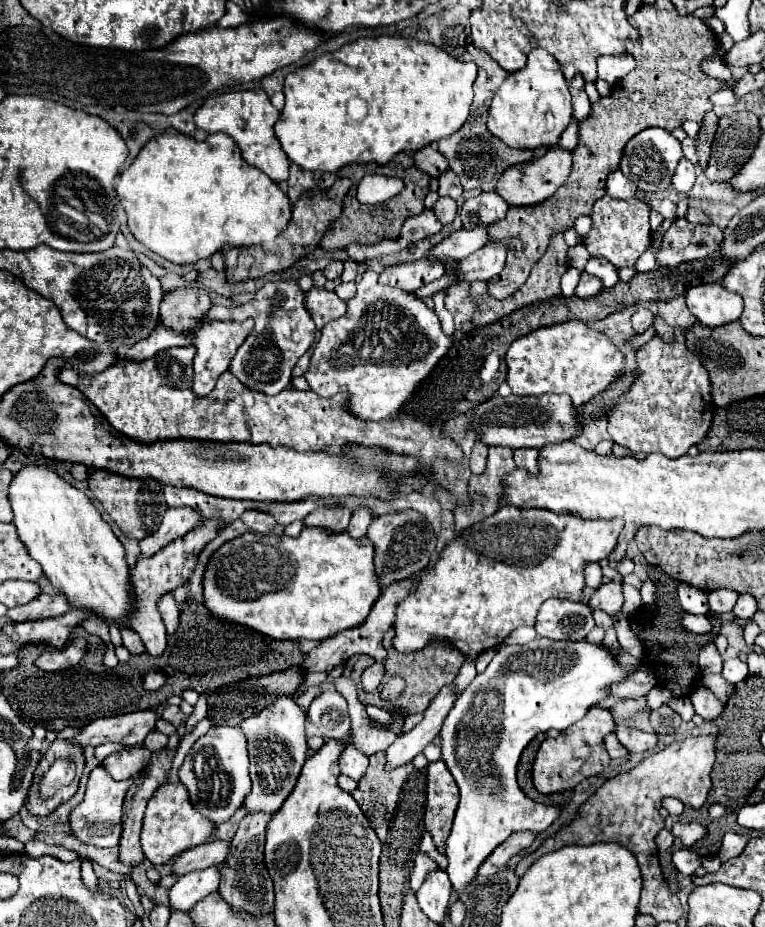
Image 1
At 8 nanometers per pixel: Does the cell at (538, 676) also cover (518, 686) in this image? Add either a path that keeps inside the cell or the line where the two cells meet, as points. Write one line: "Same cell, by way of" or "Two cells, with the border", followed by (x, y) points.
Same cell, by way of (530, 682), (516, 681)

